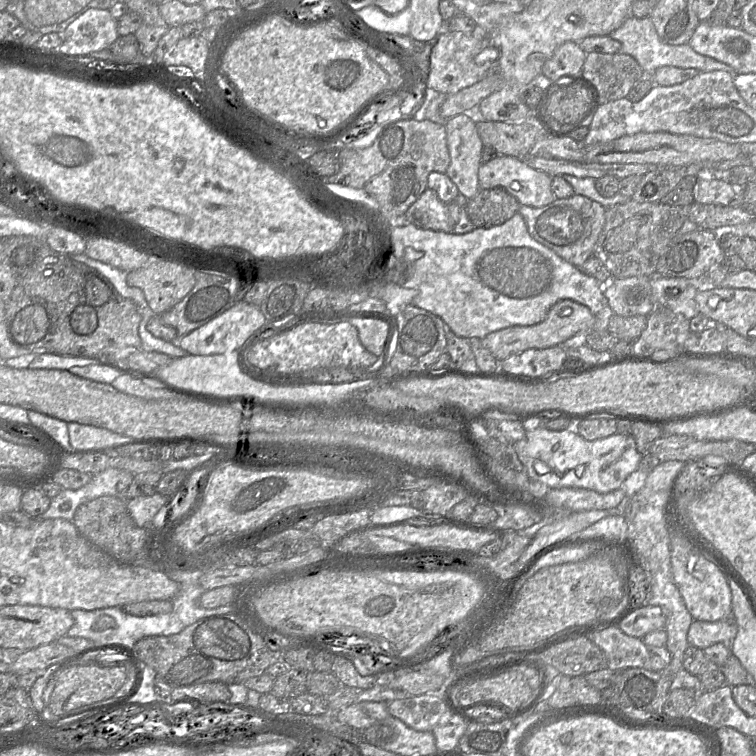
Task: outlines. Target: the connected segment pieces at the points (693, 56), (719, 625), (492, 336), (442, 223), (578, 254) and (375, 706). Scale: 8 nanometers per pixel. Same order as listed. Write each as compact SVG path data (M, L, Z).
M630 15L624 23L618 29L611 32L609 36L621 43L620 52L632 56L644 71L645 76L648 77L651 77L656 69L663 66L695 68L700 72L722 70L735 74L735 71L729 65L697 53L688 43L671 45L663 42L659 38L650 17L637 18Z
M733 615L719 621L694 620L689 627L687 638L689 645L705 649L715 643L731 643L738 631Z
M572 300L557 302L548 312L546 318L531 326L512 326L492 332L480 340L480 346L488 349L497 361L527 349L546 349L560 345L575 335L585 335L594 330L595 316L590 310Z
M429 188L407 209L405 216L410 223L421 229L453 233L448 205Z
M576 194L569 198L556 199L541 208L520 205L518 211L534 240L577 268L593 256L594 247L605 225L605 212L606 208L601 204Z
M362 701L337 712L337 718L355 730L365 730L372 724L390 716L386 702Z

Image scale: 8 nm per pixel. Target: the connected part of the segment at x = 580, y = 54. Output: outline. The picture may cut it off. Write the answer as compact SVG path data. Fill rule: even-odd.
M567 41L557 47L553 55L544 63L542 73L551 81L566 74L582 73L586 54L579 42Z

